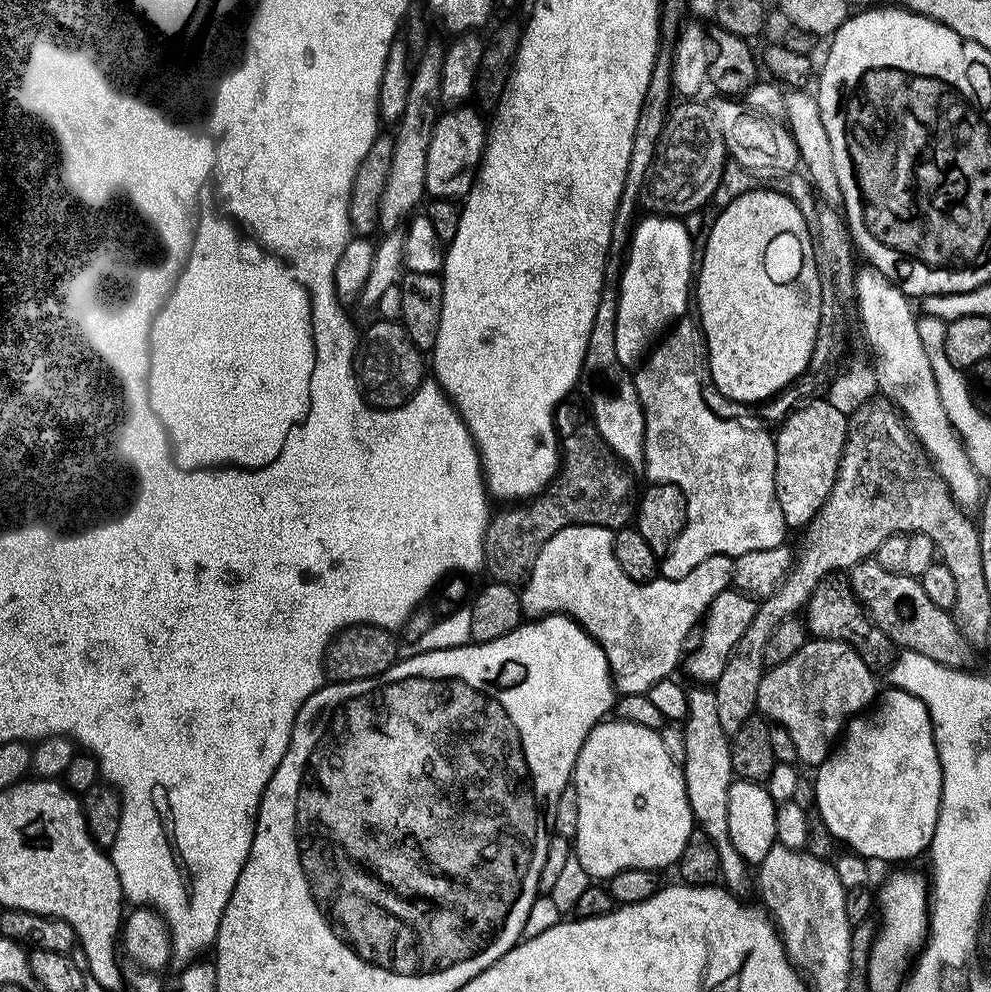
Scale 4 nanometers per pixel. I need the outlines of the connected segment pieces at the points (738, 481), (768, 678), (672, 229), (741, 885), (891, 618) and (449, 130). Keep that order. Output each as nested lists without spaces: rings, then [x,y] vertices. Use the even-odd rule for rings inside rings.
[[[681,319],[651,349],[650,355],[634,372],[638,398],[646,418],[643,471],[648,472],[647,479],[653,484],[678,486],[688,503],[686,526],[668,555],[658,564],[659,575],[666,580],[686,578],[694,566],[706,562],[706,558],[711,556],[735,558],[750,550],[773,548],[786,540],[784,515],[774,490],[776,441],[773,433],[763,432],[760,428],[747,428],[736,420],[723,420],[712,413],[711,406],[704,401],[700,372],[696,369],[696,347],[701,347],[702,332],[695,319],[688,319]]]
[[[812,638],[794,658],[786,658],[786,662],[771,665],[765,671],[758,686],[756,707],[759,715],[772,724],[780,724],[790,734],[801,765],[818,766],[827,760],[848,721],[877,699],[876,680],[850,645]]]
[[[648,214],[645,220],[644,217],[637,219],[632,229],[616,293],[614,334],[618,362],[629,370],[635,369],[645,359],[657,337],[669,326],[675,325],[687,313],[684,311],[690,308],[694,252],[692,256],[692,236],[684,224],[687,223],[683,219],[674,216]]]
[[[689,687],[686,692],[686,703],[688,715],[682,721],[686,738],[686,758],[682,767],[692,819],[695,827],[703,832],[718,854],[723,887],[733,894],[745,894],[744,892],[753,891],[754,876],[748,861],[741,858],[738,850],[734,850],[734,842],[730,842],[730,786],[734,779],[730,736],[722,730],[722,722],[718,719],[716,694],[711,687]]]
[[[869,558],[852,565],[850,583],[872,620],[889,636],[897,649],[934,658],[934,662],[947,668],[968,670],[973,667],[974,645],[958,630],[949,609],[939,608],[930,602],[917,577],[885,570],[878,566],[876,559]]]
[[[456,106],[445,111],[434,126],[430,150],[426,150],[424,190],[429,197],[459,201],[474,186],[476,172],[484,156],[486,120],[479,116],[481,113],[475,107],[468,107],[472,106]]]

